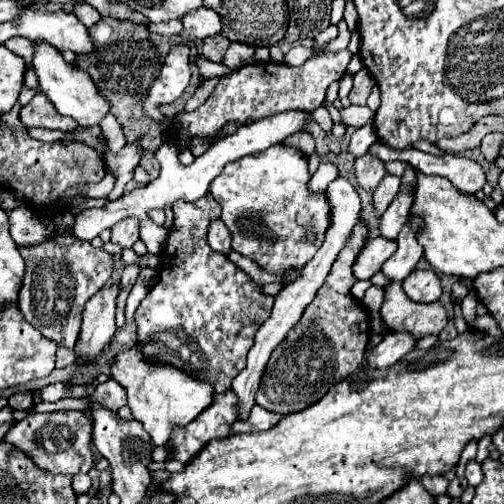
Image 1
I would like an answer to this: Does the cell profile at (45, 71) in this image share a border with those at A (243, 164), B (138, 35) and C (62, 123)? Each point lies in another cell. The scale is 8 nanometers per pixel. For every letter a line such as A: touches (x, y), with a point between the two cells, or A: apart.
A: apart
B: touches (95, 86)
C: touches (56, 108)

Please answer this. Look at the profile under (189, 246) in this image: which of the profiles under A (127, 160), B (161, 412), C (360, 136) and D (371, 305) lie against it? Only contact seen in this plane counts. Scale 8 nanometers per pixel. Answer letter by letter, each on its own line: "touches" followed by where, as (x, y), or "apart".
A: apart
B: touches (175, 367)
C: apart
D: apart

